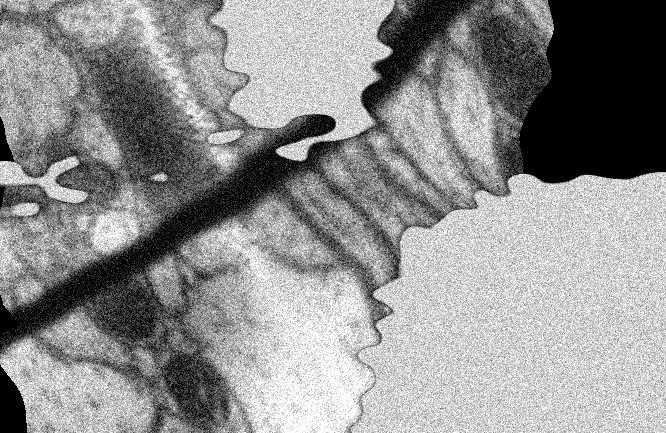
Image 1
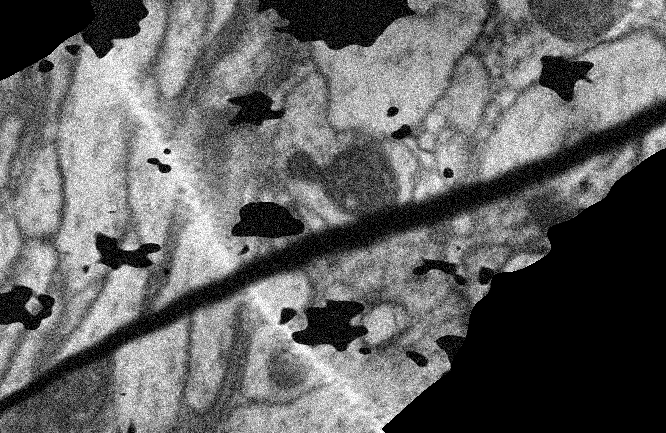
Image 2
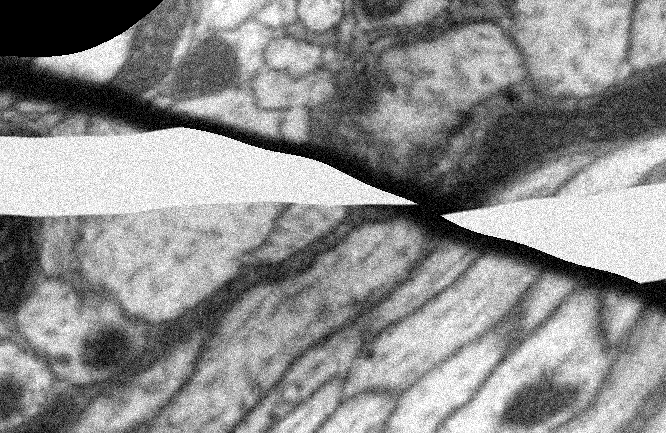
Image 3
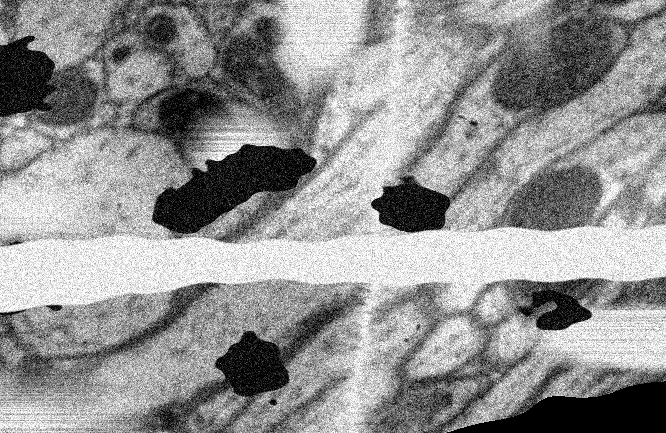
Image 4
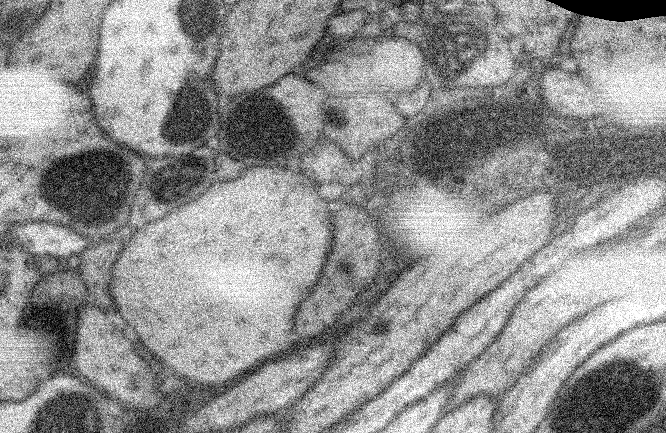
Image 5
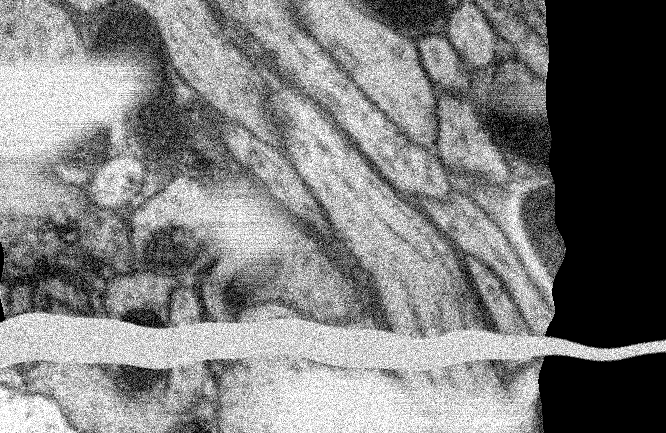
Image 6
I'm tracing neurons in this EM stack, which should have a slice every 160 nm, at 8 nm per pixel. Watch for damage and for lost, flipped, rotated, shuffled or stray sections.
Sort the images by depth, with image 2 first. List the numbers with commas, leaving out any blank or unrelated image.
2, 4, 6, 1, 5, 3

